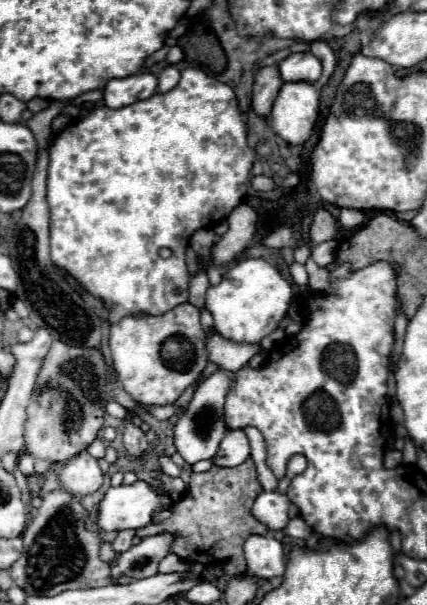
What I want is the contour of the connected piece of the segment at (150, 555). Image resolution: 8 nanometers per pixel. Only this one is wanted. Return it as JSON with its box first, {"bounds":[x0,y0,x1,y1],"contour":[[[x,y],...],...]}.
{"bounds":[113,532,173,578],"contour":[[[161,532],[161,536],[147,536],[137,546],[131,546],[125,554],[119,556],[113,566],[113,578],[131,576],[131,578],[149,578],[157,574],[159,562],[171,552],[173,534]]]}

